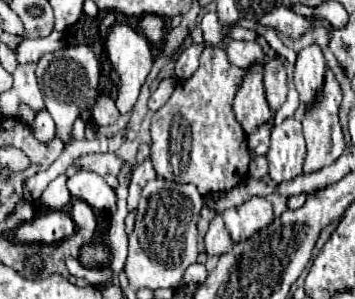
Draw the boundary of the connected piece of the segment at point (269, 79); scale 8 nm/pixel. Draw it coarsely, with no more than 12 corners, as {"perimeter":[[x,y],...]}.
{"perimeter":[[278,59],[264,63],[270,109],[286,101],[286,69]]}

